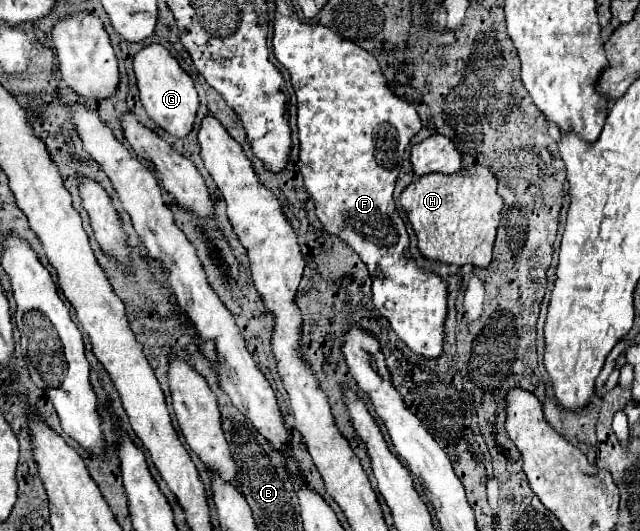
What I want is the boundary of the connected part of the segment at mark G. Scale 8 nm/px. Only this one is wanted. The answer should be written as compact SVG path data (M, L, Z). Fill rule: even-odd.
M150 43L142 47L134 57L134 73L138 81L140 101L150 115L150 119L174 137L186 137L192 129L196 111L198 111L198 93L190 75L178 65L176 57L162 45Z

